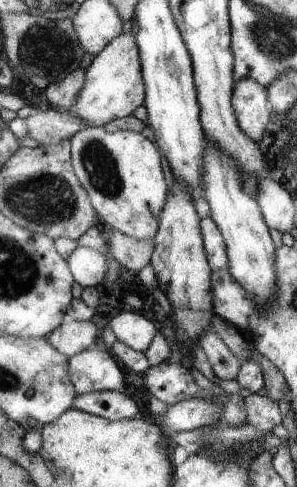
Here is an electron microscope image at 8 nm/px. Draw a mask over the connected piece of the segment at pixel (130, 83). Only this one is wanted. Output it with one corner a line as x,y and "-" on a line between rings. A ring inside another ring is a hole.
135,32
120,33
97,54
87,69
84,88
75,103
68,108
88,127
103,127
110,121
130,116
145,103
145,79
142,77
141,50

